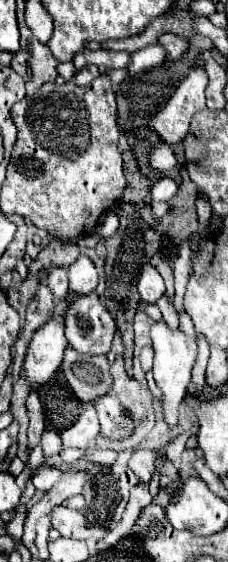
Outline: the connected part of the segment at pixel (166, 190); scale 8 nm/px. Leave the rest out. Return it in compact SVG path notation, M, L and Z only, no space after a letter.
M159 178L151 186L151 194L153 194L155 202L159 202L159 200L171 200L175 196L175 192L177 192L177 184L171 178Z

